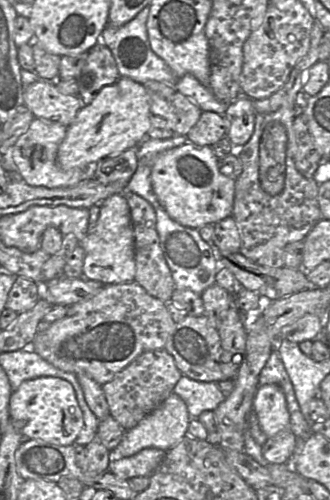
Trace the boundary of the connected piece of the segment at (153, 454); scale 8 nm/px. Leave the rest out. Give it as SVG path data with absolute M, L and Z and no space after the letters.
M144 448L136 454L120 459L112 459L108 471L120 479L150 476L160 465L166 451L158 448Z

